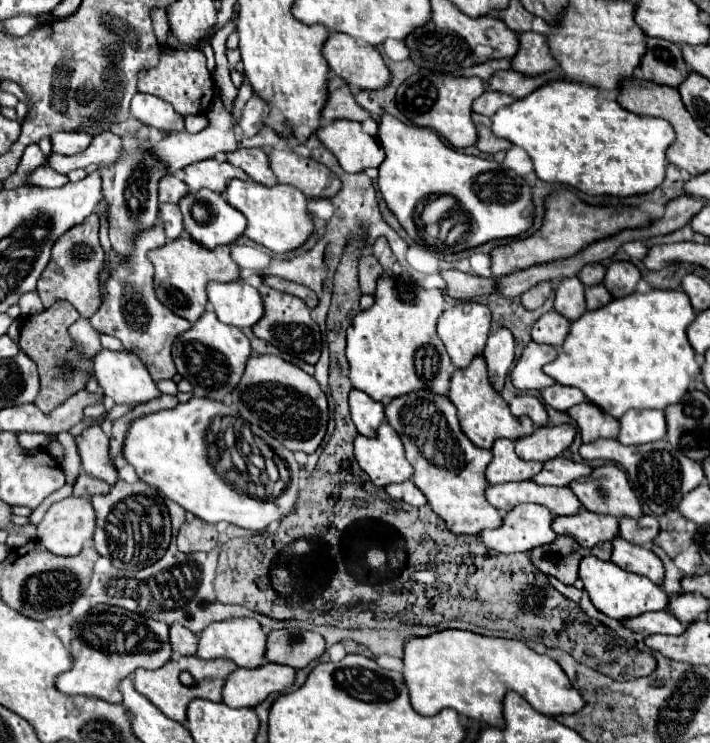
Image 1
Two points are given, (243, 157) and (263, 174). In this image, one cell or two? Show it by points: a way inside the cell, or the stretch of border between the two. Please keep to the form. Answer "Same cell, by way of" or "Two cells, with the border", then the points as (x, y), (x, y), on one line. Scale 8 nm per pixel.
Same cell, by way of (254, 163)

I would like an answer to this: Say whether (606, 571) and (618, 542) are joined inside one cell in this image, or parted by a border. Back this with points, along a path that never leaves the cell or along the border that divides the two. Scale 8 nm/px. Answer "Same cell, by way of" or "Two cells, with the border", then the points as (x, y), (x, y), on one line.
Two cells, with the border (611, 559), (620, 568), (646, 576), (654, 584), (662, 585)

